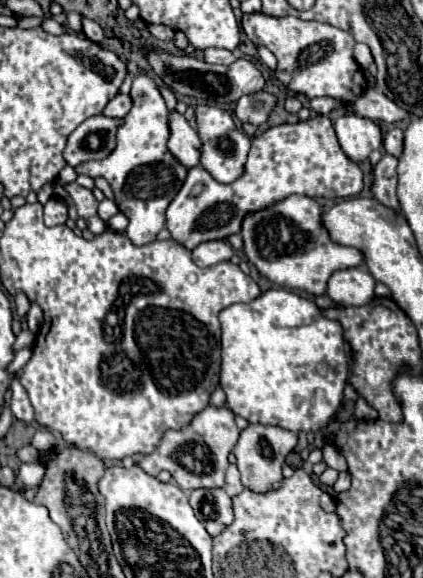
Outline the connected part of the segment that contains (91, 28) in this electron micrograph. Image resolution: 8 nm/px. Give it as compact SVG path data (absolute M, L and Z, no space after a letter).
M81 16L81 24L83 24L83 34L85 34L89 40L93 40L93 42L97 42L97 44L103 40L103 30L101 30L101 26L99 26L95 20L89 20L89 18Z

